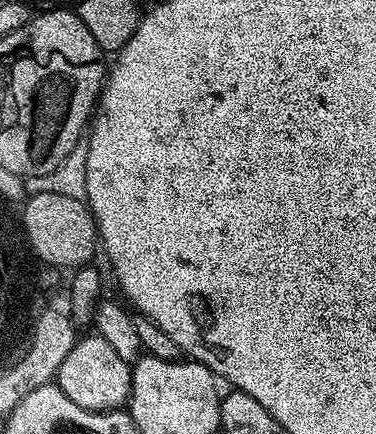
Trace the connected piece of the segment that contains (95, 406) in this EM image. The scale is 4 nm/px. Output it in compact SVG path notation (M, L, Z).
M95 334L77 339L76 344L62 358L62 366L56 371L54 383L57 388L70 398L70 402L78 402L91 412L115 412L123 409L132 393L132 364L118 358L117 352L106 342L106 338Z

